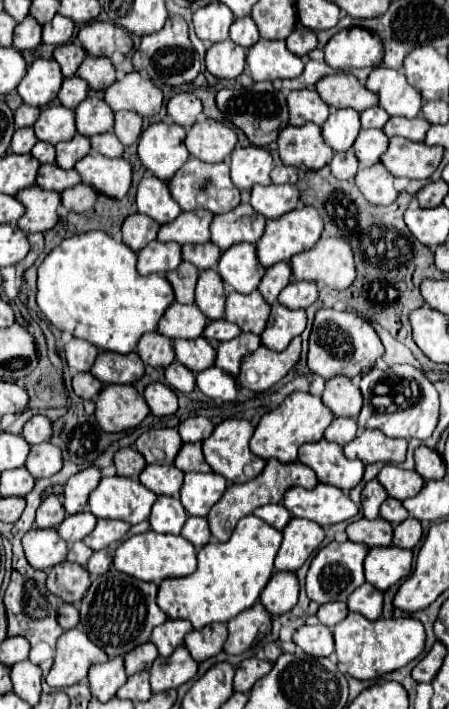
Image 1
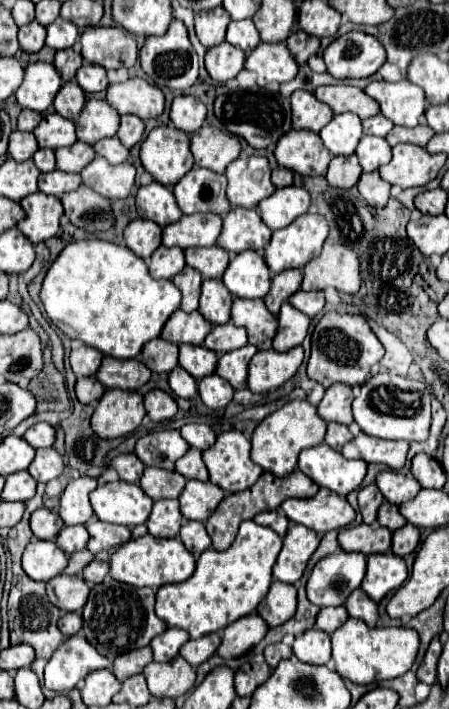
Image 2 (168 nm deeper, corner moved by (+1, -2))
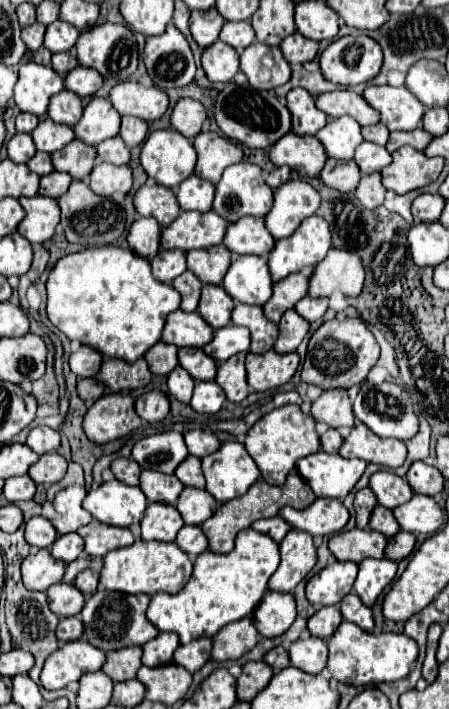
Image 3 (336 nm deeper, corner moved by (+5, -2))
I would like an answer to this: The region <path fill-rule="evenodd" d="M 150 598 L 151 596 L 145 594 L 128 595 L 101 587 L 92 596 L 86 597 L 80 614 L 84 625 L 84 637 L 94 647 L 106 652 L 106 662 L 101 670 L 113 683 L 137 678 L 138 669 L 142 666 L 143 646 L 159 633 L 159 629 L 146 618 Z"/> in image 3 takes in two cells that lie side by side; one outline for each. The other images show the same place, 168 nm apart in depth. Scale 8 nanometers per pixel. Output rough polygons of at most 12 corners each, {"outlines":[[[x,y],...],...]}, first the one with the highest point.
{"outlines":[[[98,588],[80,614],[84,637],[106,653],[159,633],[151,596]],[[143,646],[106,653],[101,670],[113,683],[137,678]]]}

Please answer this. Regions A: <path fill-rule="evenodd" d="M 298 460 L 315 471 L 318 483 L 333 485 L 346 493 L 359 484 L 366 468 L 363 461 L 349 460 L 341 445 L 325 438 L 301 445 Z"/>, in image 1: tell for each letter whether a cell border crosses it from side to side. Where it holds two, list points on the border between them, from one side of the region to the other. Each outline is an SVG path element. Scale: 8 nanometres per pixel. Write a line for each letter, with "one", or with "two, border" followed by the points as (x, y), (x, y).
A: one

